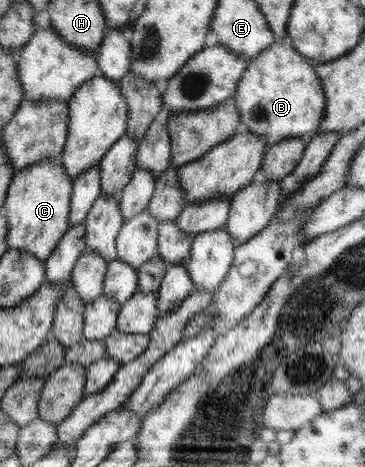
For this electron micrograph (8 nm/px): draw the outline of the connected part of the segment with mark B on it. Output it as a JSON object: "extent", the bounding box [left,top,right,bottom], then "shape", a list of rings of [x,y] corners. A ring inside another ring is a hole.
{"extent":[230,39,326,146],"shape":[[[288,39],[275,40],[257,57],[247,62],[230,102],[236,105],[240,122],[245,123],[248,131],[263,138],[268,146],[289,138],[303,138],[313,134],[321,123],[326,106],[326,97],[320,79],[313,68],[313,62],[293,49]]]}

